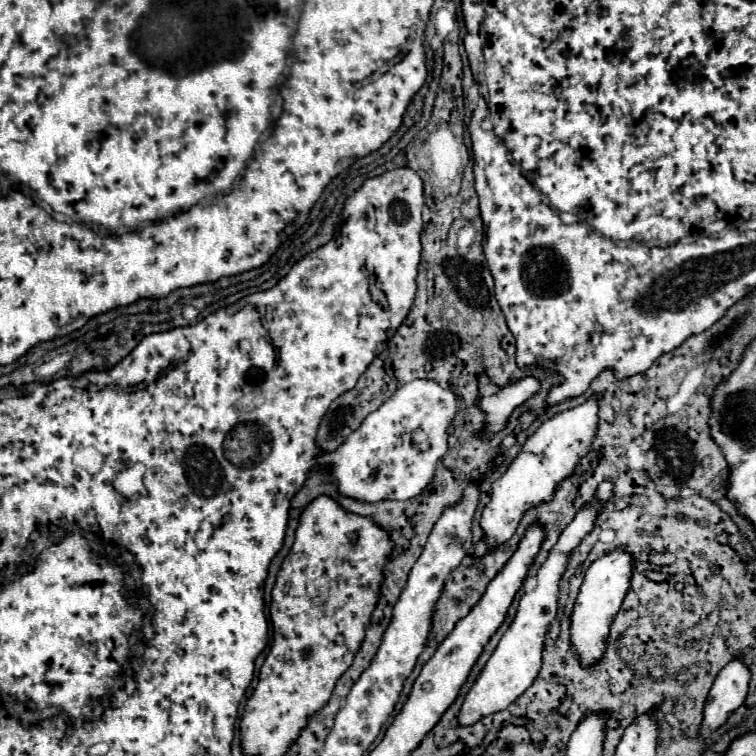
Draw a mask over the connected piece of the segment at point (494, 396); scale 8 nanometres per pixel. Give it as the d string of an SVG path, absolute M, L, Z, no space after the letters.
M484 371L476 375L476 379L480 379L480 411L484 411L484 419L488 419L488 435L484 435L484 439L500 433L508 425L512 411L540 391L540 381L534 375L512 379L506 387L494 385Z

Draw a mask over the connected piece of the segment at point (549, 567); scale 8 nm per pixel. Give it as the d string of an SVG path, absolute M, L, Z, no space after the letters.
M604 481L598 491L596 491L596 501L586 505L584 509L578 511L578 515L574 517L574 521L562 531L556 547L550 551L548 559L544 561L544 565L540 567L536 579L538 579L538 587L532 593L526 593L520 599L520 607L518 613L510 625L510 629L504 633L504 637L500 639L496 651L492 653L490 661L486 663L484 671L480 673L480 677L476 679L476 683L472 685L470 693L464 699L462 711L458 715L458 723L460 725L472 725L478 719L502 711L506 709L512 701L516 701L536 679L540 667L542 667L542 643L544 643L544 635L548 631L548 625L552 623L552 619L556 617L556 601L558 601L558 581L566 569L566 561L570 551L582 541L582 537L594 527L594 519L600 511L600 503L608 501L612 497L612 483Z

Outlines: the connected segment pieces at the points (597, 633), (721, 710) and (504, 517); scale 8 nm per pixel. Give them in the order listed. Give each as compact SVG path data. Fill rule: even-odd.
M612 551L596 559L588 567L580 593L576 597L572 615L570 615L570 621L572 621L570 623L570 645L582 667L594 667L604 657L608 631L630 587L630 575L632 575L632 557L624 551Z
M738 659L730 661L718 673L718 677L708 693L706 705L704 705L700 735L704 731L714 731L714 729L722 727L728 721L728 717L746 701L748 681L750 681L750 671Z
M592 395L580 407L572 407L556 413L526 439L520 453L504 471L504 475L492 483L490 503L484 507L480 517L480 527L484 531L484 537L474 547L476 559L500 547L500 543L506 543L514 535L528 507L536 507L552 499L556 487L574 473L580 459L586 457L588 451L592 449L596 427L598 427L598 403L596 403L596 395Z

